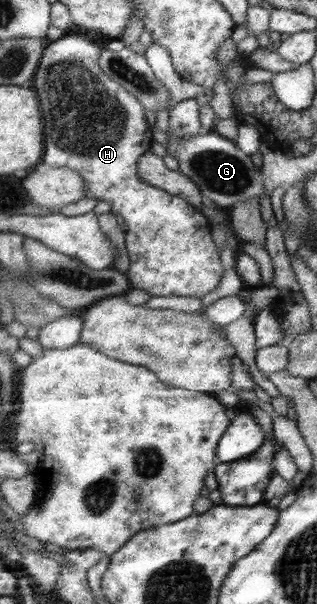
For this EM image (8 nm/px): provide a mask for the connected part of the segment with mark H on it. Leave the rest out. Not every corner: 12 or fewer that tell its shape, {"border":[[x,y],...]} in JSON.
{"border":[[64,34],[37,89],[51,167],[127,226],[126,278],[202,298],[223,269],[209,223],[146,184],[141,102],[101,48]]}

